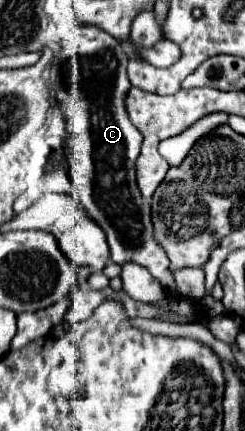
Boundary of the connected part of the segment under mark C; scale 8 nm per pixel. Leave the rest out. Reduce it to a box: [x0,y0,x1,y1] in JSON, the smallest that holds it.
[49,26,175,292]

